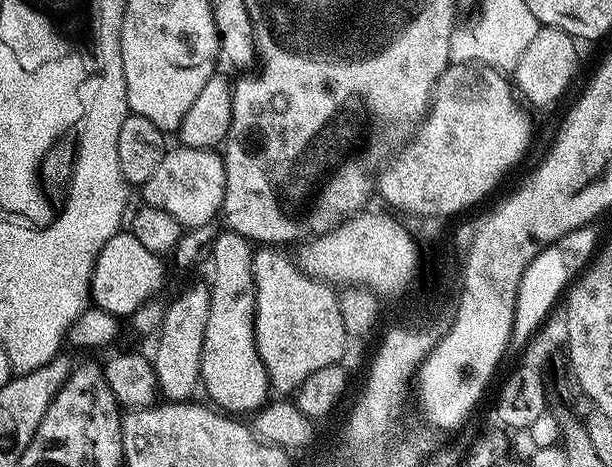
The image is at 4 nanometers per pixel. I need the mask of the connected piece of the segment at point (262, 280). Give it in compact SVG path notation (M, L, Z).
M262 246L253 253L250 262L254 286L254 337L271 389L278 394L294 394L304 378L343 359L348 337L340 319L335 289L303 272L282 252L285 251L274 246Z

